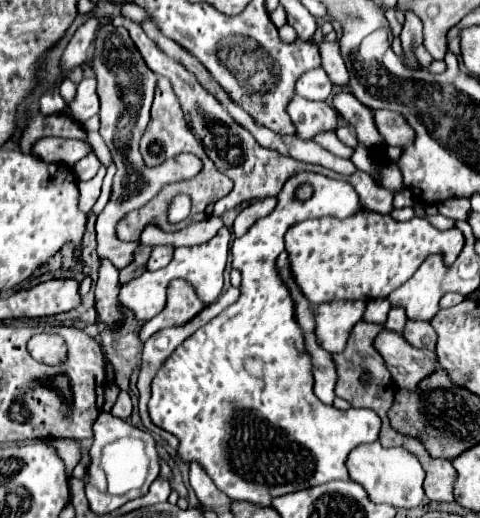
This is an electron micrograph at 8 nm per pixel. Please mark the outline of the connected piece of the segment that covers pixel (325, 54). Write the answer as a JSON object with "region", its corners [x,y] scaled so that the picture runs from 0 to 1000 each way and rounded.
{"region":[[[679,79],[679,83],[667,83],[667,102],[671,102],[671,129],[679,141],[688,141],[692,149],[692,160],[700,164],[725,164],[725,137],[721,137],[721,125],[717,125],[717,114],[708,106],[708,87],[704,79]]]}

